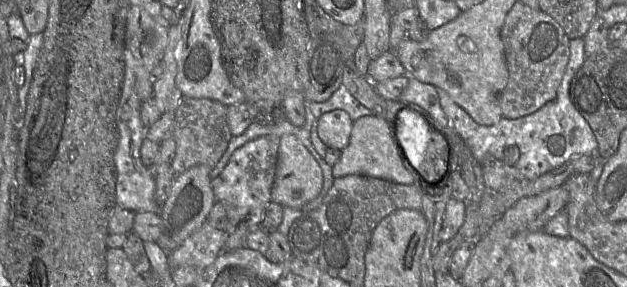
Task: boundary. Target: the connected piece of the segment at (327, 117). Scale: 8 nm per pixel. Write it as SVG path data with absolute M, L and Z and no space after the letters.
M332 110L317 119L317 134L327 147L342 151L349 144L352 123L345 111Z

